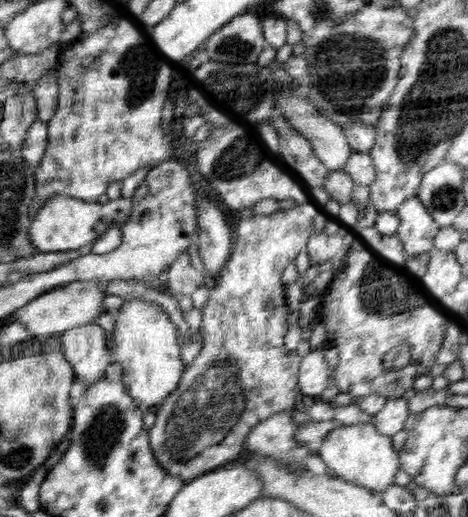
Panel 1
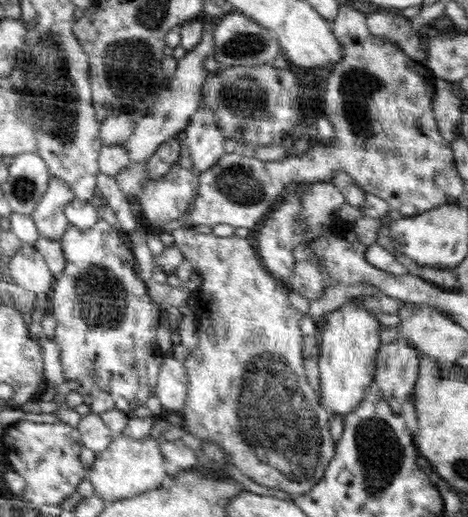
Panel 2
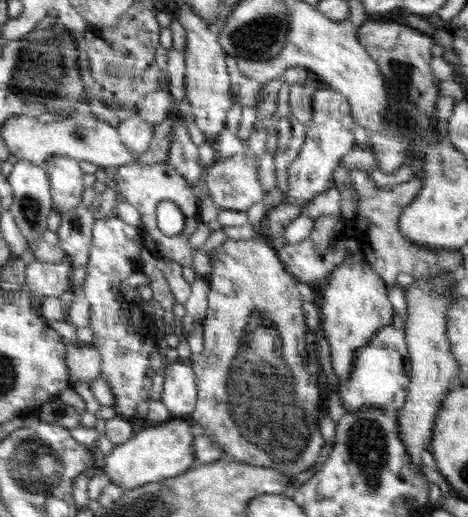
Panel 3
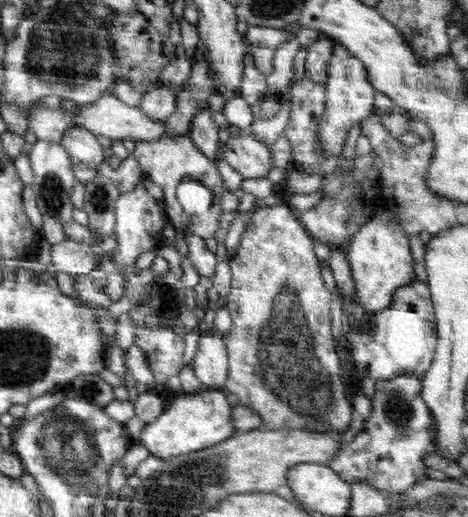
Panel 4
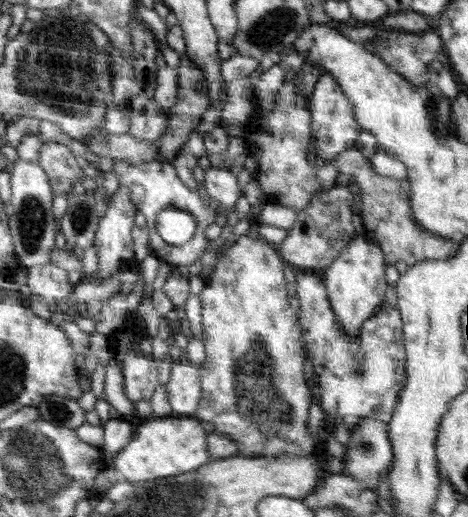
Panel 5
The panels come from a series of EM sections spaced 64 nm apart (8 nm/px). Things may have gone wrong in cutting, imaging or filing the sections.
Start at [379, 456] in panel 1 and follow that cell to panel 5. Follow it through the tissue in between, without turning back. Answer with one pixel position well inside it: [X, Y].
[164, 447]

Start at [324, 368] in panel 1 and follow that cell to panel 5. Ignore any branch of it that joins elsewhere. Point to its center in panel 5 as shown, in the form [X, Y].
[184, 388]

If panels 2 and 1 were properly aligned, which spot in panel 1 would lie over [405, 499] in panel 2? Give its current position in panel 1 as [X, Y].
[75, 488]

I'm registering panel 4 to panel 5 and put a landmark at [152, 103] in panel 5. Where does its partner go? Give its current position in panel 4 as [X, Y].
[168, 77]

